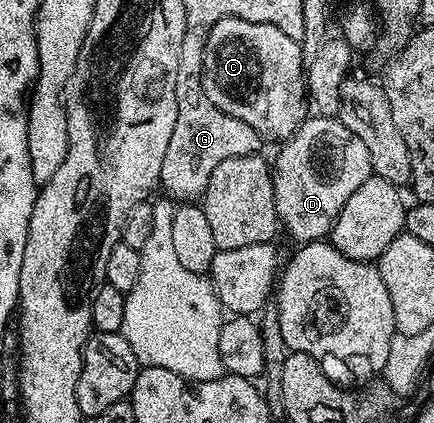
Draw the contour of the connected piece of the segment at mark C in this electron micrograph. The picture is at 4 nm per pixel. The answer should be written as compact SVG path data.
M241 17L214 23L204 42L202 93L226 115L254 127L261 138L273 137L276 143L287 141L310 116L301 42L290 39L278 27Z

